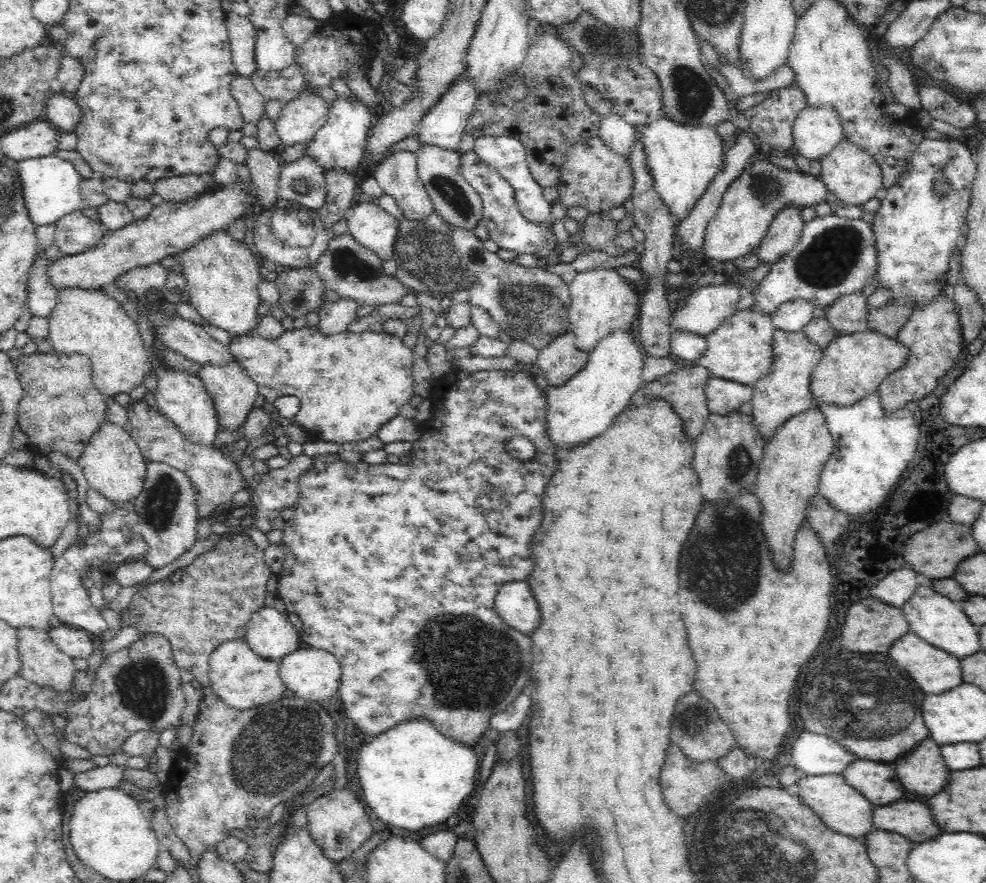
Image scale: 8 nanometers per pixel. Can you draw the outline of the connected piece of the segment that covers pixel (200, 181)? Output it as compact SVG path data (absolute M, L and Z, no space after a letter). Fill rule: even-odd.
M188 173L162 177L153 185L153 191L164 201L186 201L217 189L210 173Z

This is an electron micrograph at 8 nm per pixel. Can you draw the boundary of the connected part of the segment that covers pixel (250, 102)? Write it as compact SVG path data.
M238 76L232 80L230 91L238 101L243 119L248 124L258 126L258 122L265 116L265 98L256 90L251 78Z

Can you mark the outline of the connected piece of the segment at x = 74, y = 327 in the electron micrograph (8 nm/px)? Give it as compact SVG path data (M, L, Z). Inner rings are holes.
M64 288L58 291L57 303L49 316L49 336L55 353L86 356L92 364L93 384L105 398L128 394L142 386L155 370L152 357L134 323L120 304L100 289Z

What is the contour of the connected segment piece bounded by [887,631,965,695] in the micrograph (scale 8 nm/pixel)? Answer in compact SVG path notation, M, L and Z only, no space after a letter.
M910 631L896 640L887 654L890 654L904 670L908 670L912 674L912 678L916 679L926 695L948 692L949 689L965 683L961 678L961 659L942 651L941 648L933 647L924 639L920 639L914 632Z

